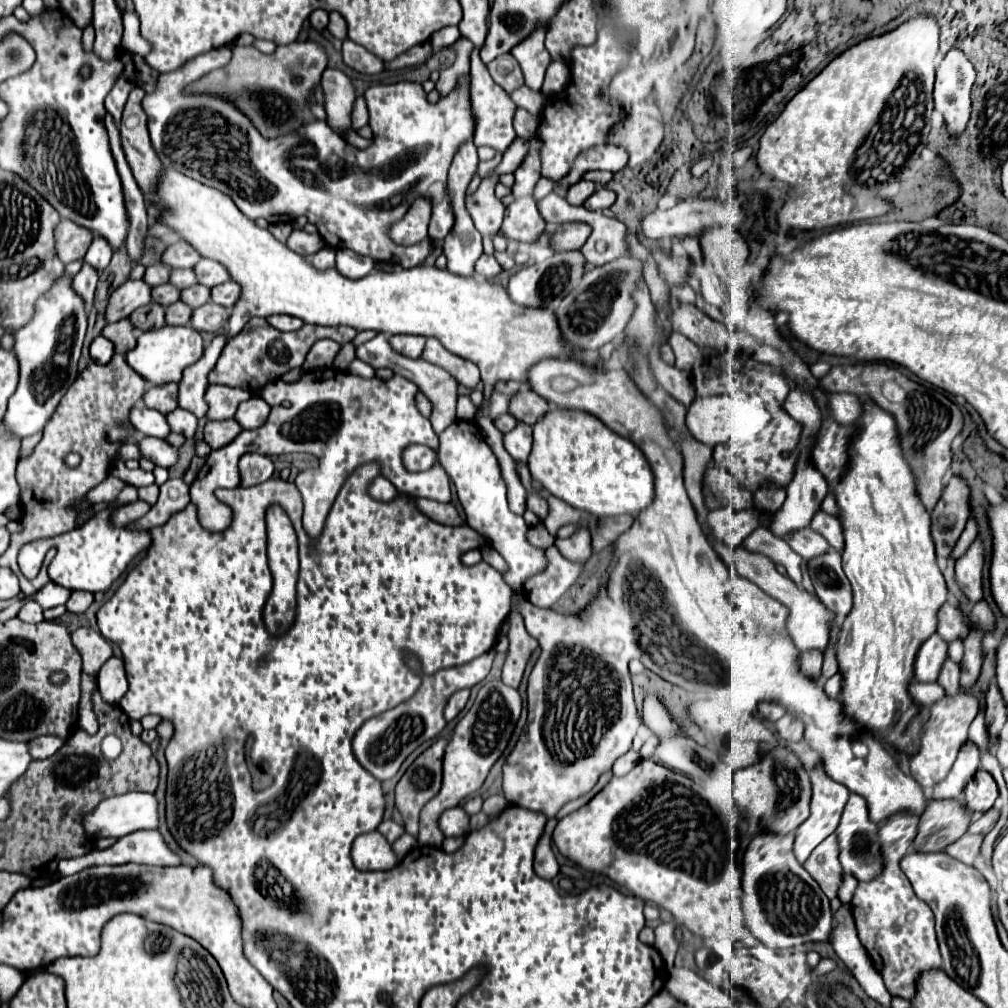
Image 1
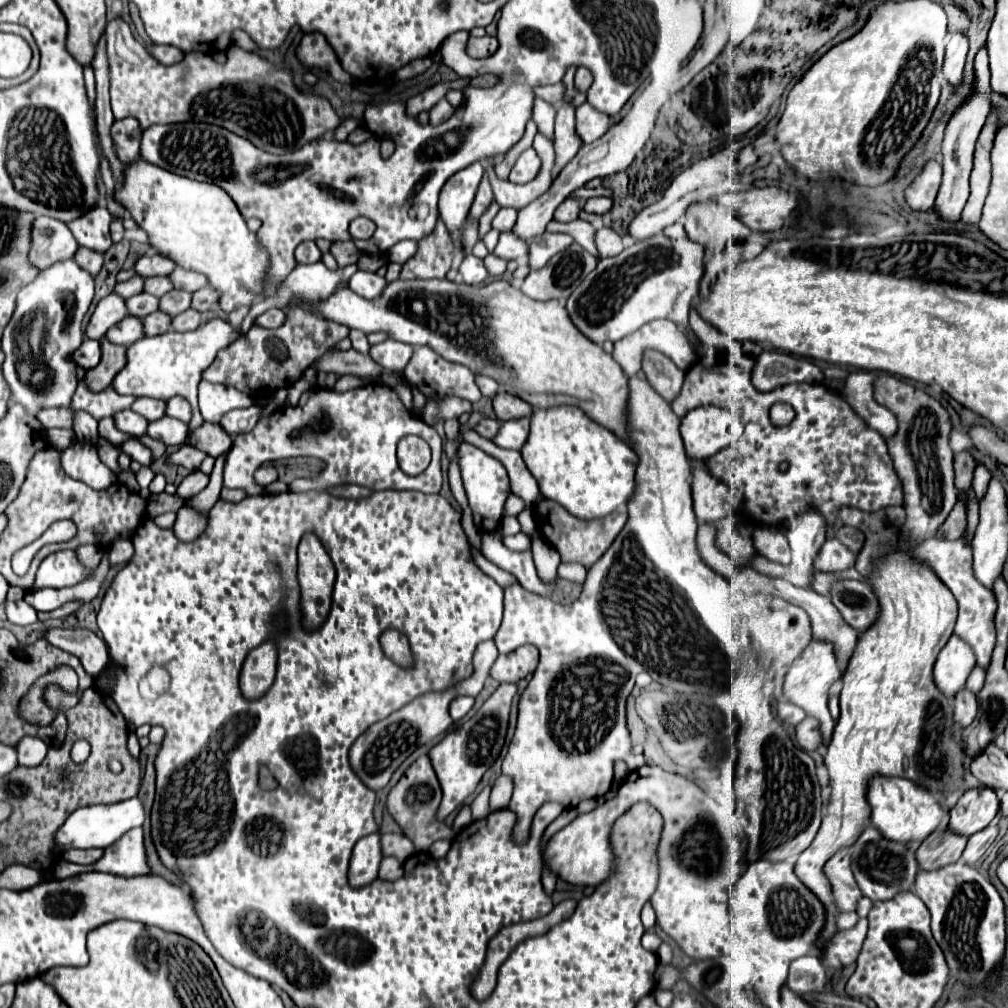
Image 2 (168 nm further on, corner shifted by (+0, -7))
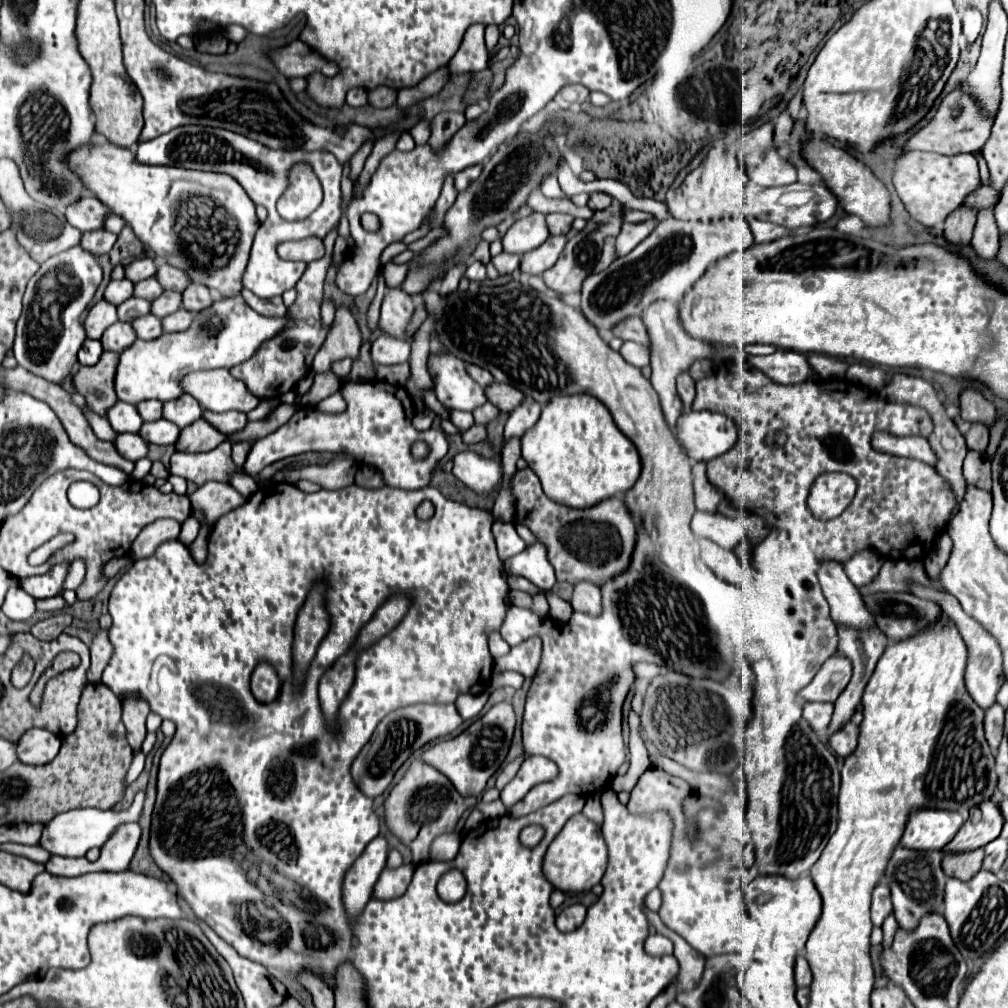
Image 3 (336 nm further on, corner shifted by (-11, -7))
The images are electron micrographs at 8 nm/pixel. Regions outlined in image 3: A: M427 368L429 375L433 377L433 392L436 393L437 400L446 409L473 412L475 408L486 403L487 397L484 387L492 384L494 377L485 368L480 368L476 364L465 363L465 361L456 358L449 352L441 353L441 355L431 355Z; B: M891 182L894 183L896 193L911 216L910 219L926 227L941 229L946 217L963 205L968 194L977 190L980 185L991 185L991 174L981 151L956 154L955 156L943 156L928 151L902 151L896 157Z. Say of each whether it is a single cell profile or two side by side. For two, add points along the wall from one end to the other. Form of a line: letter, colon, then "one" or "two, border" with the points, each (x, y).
A: two, border (467, 363), (467, 373), (483, 387)
B: two, border (975, 153), (974, 156), (978, 165), (980, 181), (983, 184)

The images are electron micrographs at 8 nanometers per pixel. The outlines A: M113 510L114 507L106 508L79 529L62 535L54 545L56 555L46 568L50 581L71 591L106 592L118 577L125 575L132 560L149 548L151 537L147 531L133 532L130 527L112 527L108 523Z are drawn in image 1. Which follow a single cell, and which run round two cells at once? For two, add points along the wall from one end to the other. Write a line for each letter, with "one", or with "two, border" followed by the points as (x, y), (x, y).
A: one

